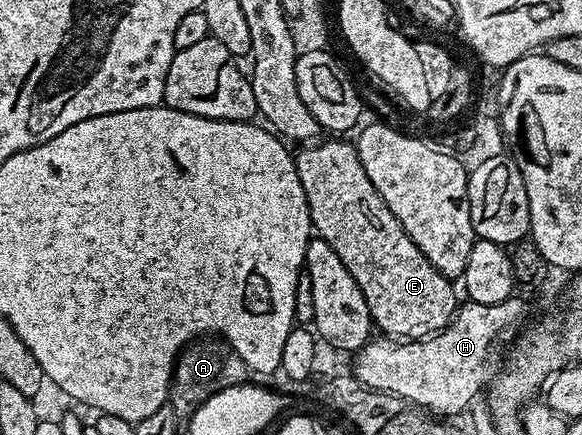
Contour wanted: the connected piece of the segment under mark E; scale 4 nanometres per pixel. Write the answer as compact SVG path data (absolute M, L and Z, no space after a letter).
M348 140L324 141L305 145L294 154L298 180L302 180L302 192L306 192L306 204L310 208L313 231L338 252L338 260L342 260L346 272L354 276L354 284L358 284L375 329L381 335L397 340L419 340L440 333L447 328L458 309L453 279L438 272L438 268L426 260L418 244L410 240L394 212L390 212L386 200L382 200L374 184L370 184L370 176L366 176L366 168L362 168L362 160L358 160L355 145Z

